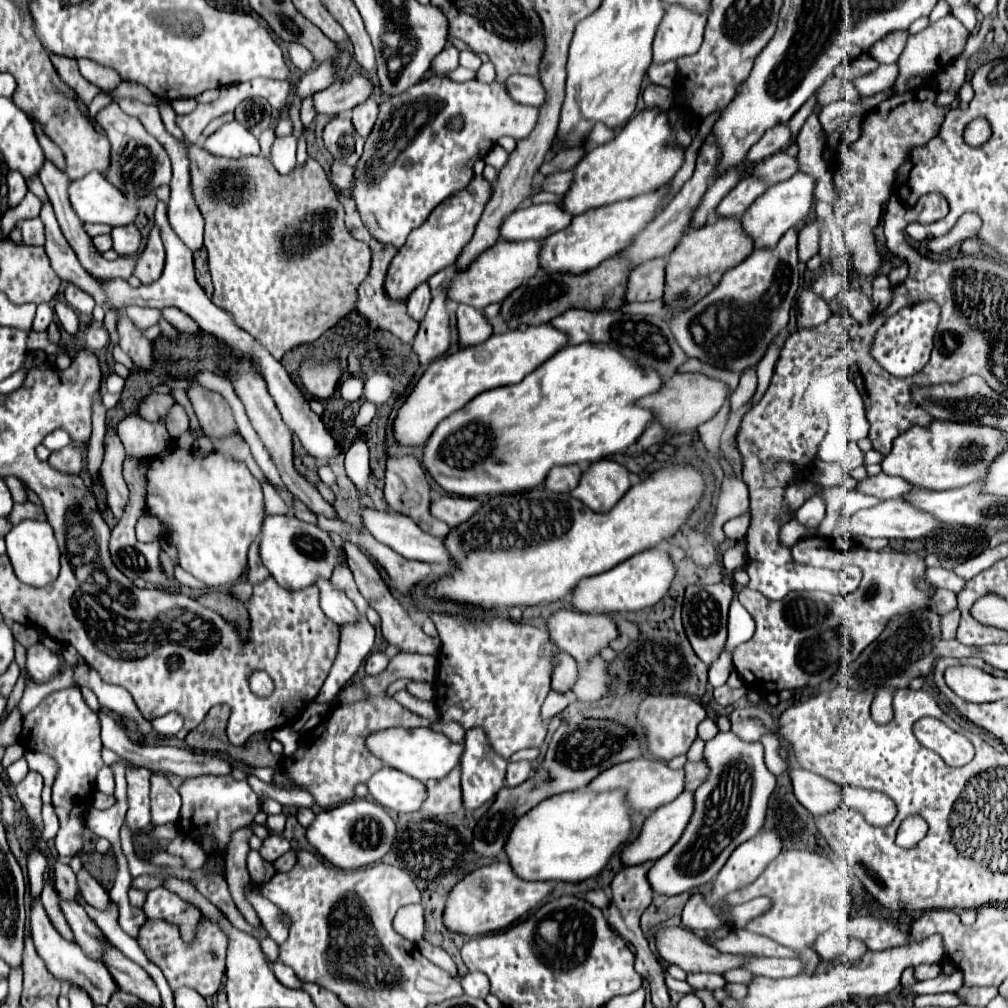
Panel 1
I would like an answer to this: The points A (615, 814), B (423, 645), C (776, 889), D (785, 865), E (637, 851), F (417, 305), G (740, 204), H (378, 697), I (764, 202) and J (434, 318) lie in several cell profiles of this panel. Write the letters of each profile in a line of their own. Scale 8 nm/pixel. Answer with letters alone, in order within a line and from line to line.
A
B
C D
E
F
G
H
I
J

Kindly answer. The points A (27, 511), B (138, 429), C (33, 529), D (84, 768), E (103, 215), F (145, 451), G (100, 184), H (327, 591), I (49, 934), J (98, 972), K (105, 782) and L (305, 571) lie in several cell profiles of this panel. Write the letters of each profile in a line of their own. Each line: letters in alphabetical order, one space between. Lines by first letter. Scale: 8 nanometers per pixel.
A
B F
C
D
E G
H
I J
K
L

